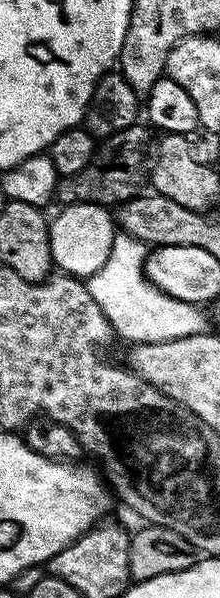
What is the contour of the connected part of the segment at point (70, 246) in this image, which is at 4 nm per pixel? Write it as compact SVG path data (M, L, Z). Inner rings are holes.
M67 204L60 211L49 225L54 265L66 276L88 278L95 275L103 262L107 262L107 254L111 254L115 235L114 213L108 207L95 204Z

